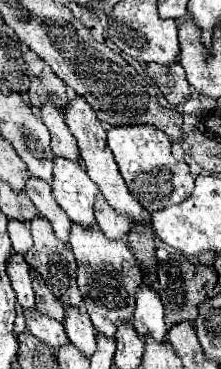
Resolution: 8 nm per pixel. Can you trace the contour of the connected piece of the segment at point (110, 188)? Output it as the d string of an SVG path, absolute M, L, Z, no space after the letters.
M75 98L67 104L65 108L65 122L71 130L71 134L75 136L77 144L79 144L79 150L81 150L81 158L85 162L85 170L89 174L89 178L97 184L97 188L101 190L101 194L105 196L105 200L109 202L109 206L113 206L113 210L121 216L127 216L131 222L143 222L143 224L151 224L151 214L141 208L141 204L135 202L135 198L129 194L127 186L125 186L125 180L121 178L121 174L117 174L117 164L115 164L115 158L113 154L109 152L109 146L107 146L107 132L103 130L103 124L101 120L93 114L91 106L83 100L83 98Z

